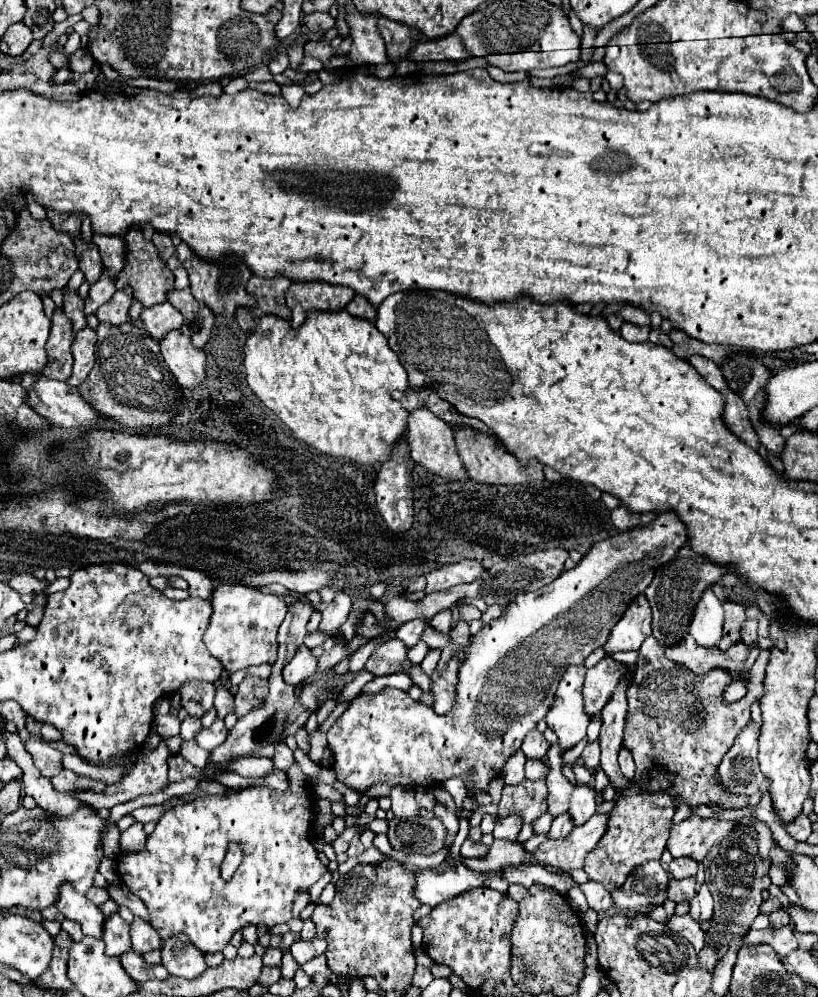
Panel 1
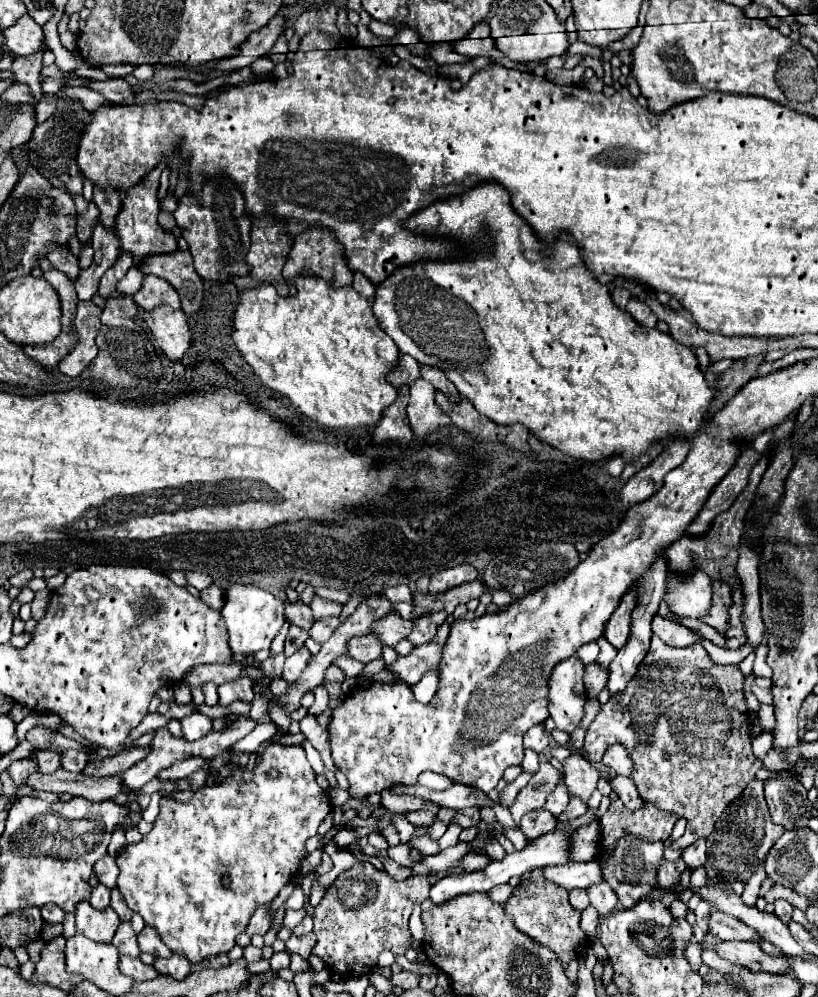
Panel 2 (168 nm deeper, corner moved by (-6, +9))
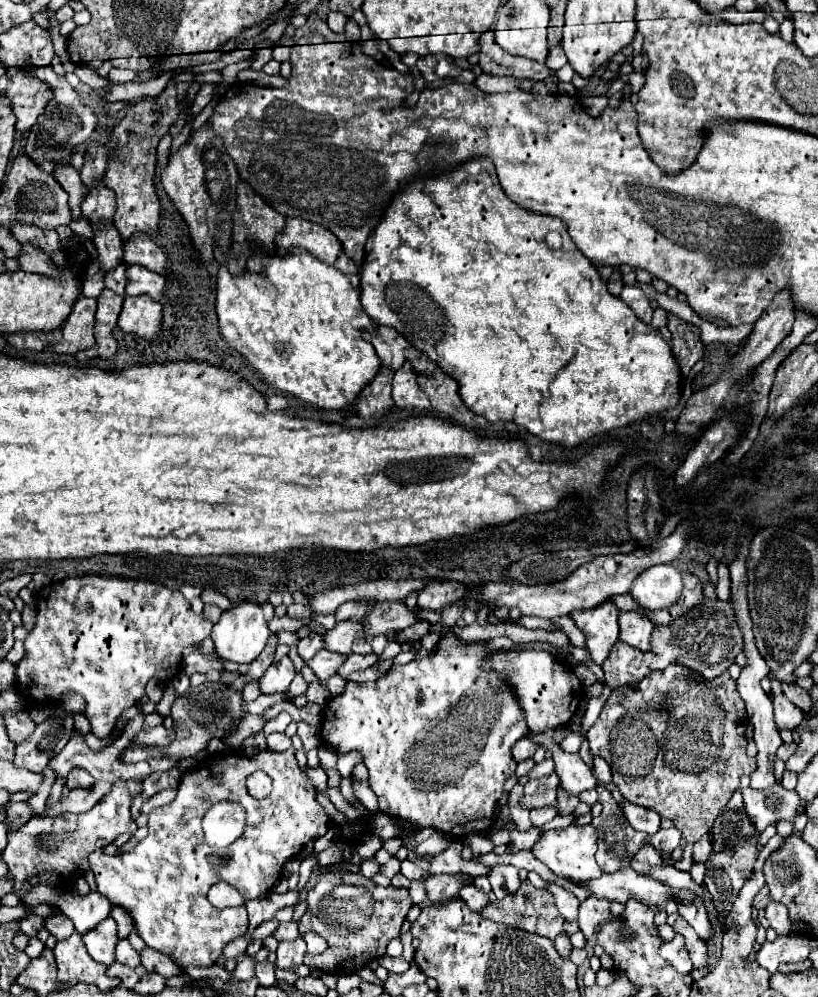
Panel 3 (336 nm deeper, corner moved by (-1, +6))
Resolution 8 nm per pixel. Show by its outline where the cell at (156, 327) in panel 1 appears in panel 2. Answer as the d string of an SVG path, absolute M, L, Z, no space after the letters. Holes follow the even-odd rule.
M152 274L144 276L142 288L134 294L134 302L146 312L154 310L158 304L168 304L172 308L180 308L178 292L166 280L152 276Z

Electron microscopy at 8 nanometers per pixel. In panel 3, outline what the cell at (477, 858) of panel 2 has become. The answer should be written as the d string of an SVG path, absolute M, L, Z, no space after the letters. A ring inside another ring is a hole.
M455 873L455 875L431 875L425 881L425 889L427 889L427 899L431 903L439 903L439 901L447 901L457 897L457 893L469 883L469 875L467 873Z

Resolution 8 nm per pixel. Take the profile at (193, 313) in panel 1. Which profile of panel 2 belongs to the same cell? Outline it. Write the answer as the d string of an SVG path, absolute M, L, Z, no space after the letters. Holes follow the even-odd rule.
M188 250L168 252L164 256L150 256L148 260L142 260L138 268L144 274L154 274L168 280L180 294L182 310L186 314L194 314L202 308L204 288L200 276L194 270L194 262Z

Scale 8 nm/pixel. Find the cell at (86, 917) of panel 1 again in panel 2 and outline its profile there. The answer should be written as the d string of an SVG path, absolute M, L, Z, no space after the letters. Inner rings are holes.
M82 902L76 908L78 930L94 942L110 942L118 924L120 924L120 918L112 908L94 910L90 908L88 902Z

